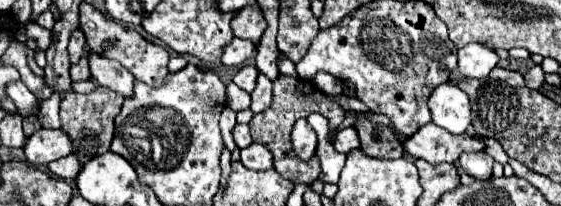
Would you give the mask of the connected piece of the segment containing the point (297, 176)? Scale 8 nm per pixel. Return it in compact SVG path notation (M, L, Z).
M279 76L275 82L273 82L273 104L271 108L267 108L265 112L261 114L255 114L253 120L249 122L249 128L251 128L251 136L255 142L261 142L265 144L271 152L273 152L273 158L275 158L275 170L295 182L295 184L311 184L313 180L317 180L317 176L321 174L321 164L319 164L319 158L313 156L309 162L303 162L295 156L293 152L293 144L291 144L291 130L293 130L293 124L299 120L299 118L307 118L309 114L321 114L329 120L329 140L333 140L335 132L338 131L339 125L342 123L345 117L345 111L335 102L335 98L323 94L313 80L303 80L303 78L297 78L297 76Z

